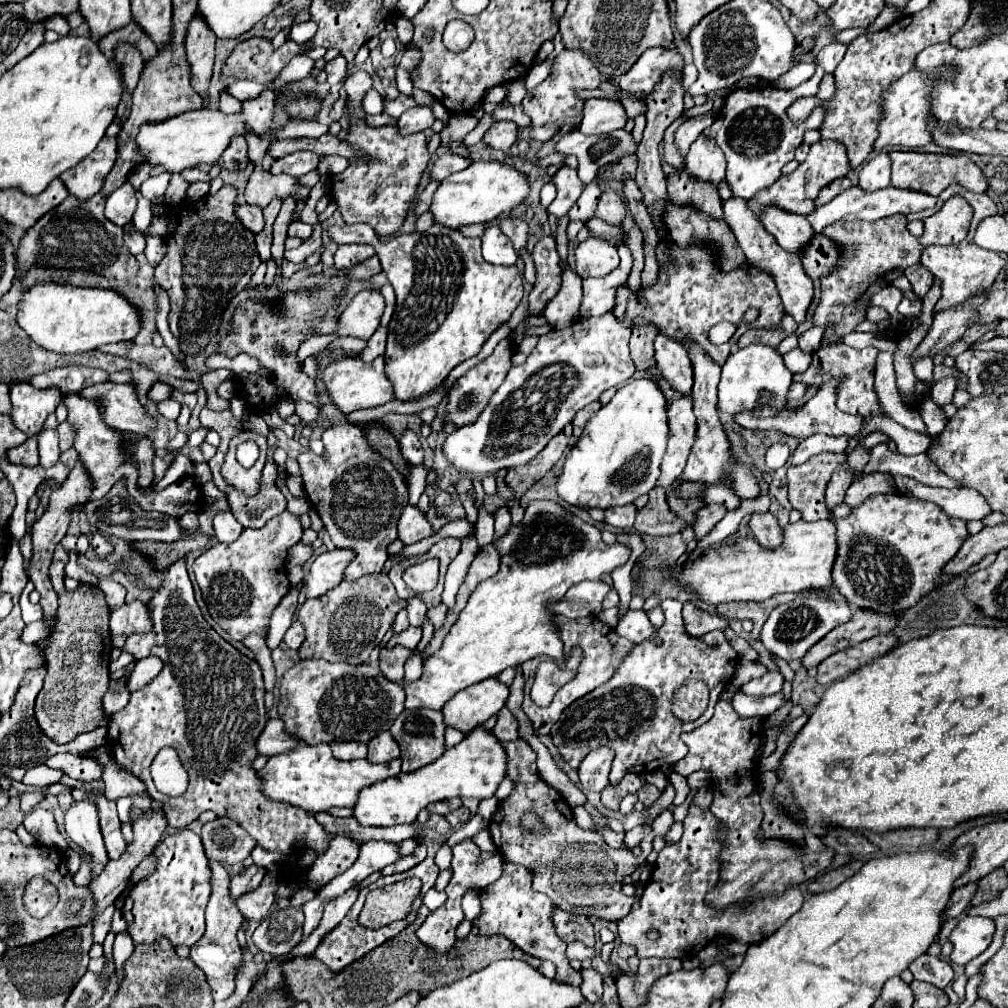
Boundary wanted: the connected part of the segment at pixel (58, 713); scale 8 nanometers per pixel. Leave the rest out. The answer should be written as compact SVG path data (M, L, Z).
M53 562L49 568L53 588L59 596L57 628L51 644L47 646L47 676L35 702L35 718L43 732L57 744L67 744L75 736L107 726L109 720L101 710L101 698L109 690L109 606L99 586L79 584L75 590L67 590L63 582L63 564Z

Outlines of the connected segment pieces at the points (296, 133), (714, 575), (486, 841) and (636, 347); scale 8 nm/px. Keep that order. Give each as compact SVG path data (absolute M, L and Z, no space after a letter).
M292 121L284 128L272 132L276 140L284 140L287 138L308 137L316 138L321 134L326 134L329 130L328 125L324 125L314 121Z
M831 520L787 524L783 528L783 542L775 550L763 548L753 538L735 538L731 544L711 548L699 558L681 566L663 566L663 572L677 580L681 590L699 594L701 602L763 602L775 594L801 592L801 590L827 590L831 586L831 564L835 560L835 528Z
M487 830L477 832L477 834L473 836L473 842L475 842L475 844L479 846L479 850L483 850L483 852L493 852L493 850L495 850L495 844L493 844L491 834L489 834Z
M635 328L631 334L631 358L635 362L637 370L649 370L655 366L655 340L657 332L655 328Z

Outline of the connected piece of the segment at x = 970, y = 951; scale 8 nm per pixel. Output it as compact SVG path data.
M961 916L957 926L949 934L949 942L953 944L953 952L949 960L953 964L965 966L975 956L983 954L991 944L995 934L995 922L991 918L981 916Z

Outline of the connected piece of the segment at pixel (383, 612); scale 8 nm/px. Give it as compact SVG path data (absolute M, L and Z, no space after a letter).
M383 572L375 576L363 576L355 582L341 582L319 600L305 600L305 604L299 608L297 620L305 628L305 640L297 652L301 660L323 658L327 662L363 664L371 650L381 644L397 612L405 606L407 602L397 596L395 586Z

